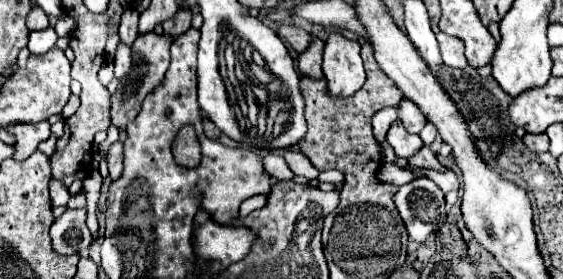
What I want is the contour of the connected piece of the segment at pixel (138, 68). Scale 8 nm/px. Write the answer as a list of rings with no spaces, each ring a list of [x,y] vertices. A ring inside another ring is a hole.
[[[154,32],[138,36],[138,40],[132,44],[132,68],[130,68],[128,76],[124,76],[120,80],[116,96],[112,96],[112,110],[110,110],[112,124],[116,124],[118,128],[126,128],[126,124],[138,116],[146,94],[162,82],[164,72],[168,70],[168,64],[170,64],[168,48],[170,48],[170,44],[172,44],[170,36],[166,36],[166,34],[156,36]]]

